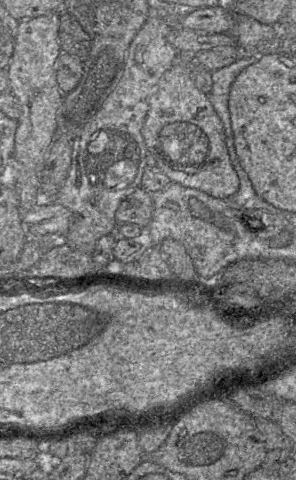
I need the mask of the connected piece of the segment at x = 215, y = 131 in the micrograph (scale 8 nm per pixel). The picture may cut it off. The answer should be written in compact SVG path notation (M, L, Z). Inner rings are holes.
M174 63L160 78L148 99L149 110L142 127L148 153L171 182L227 199L240 186L228 148L221 119L208 96L198 90L186 68Z

